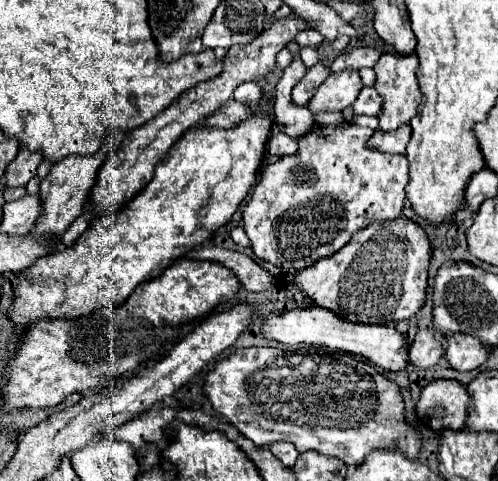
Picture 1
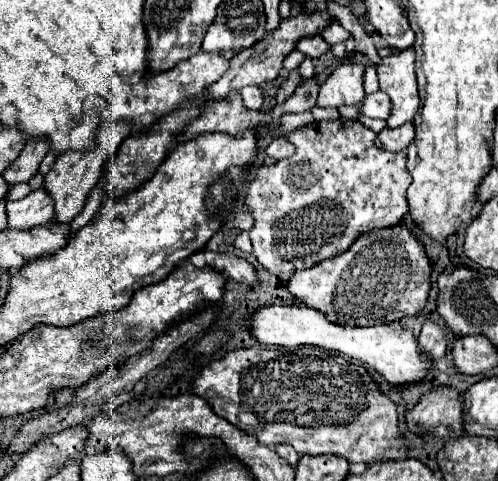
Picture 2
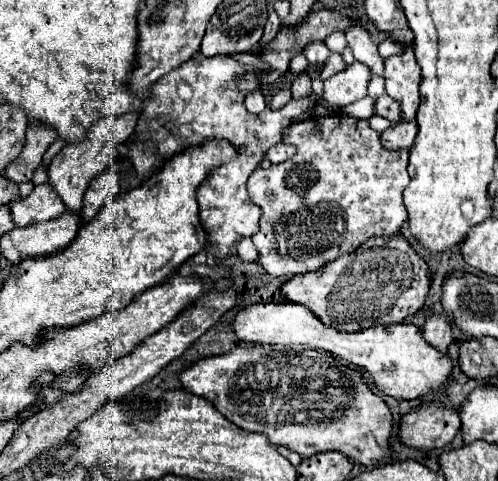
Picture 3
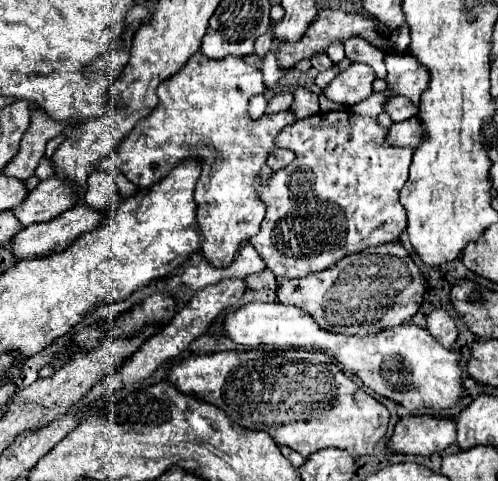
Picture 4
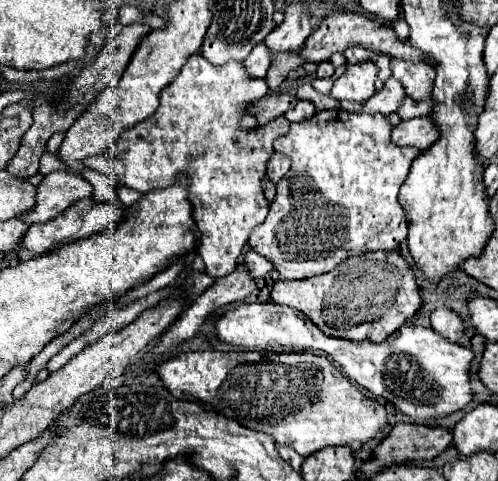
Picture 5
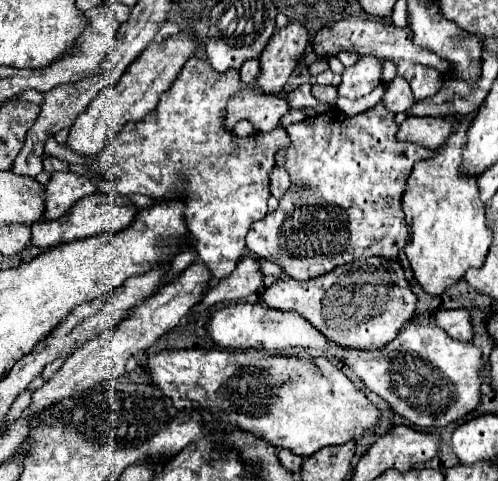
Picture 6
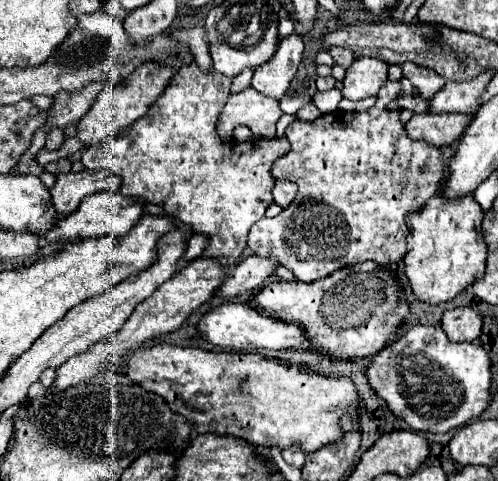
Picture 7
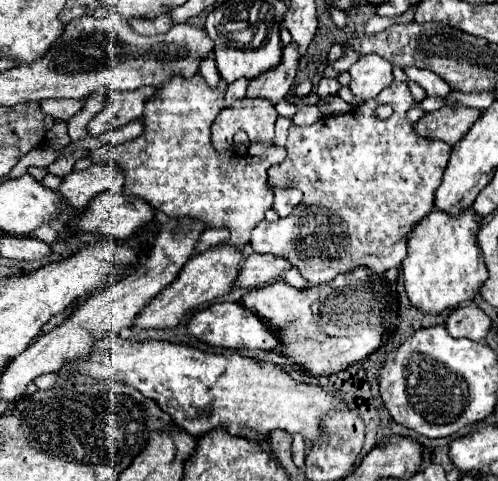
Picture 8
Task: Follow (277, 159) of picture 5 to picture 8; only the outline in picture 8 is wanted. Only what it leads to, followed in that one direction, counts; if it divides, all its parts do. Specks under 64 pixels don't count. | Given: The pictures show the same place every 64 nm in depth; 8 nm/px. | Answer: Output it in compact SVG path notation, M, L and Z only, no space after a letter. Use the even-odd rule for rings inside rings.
M276 190L274 192L274 210L280 218L290 216L292 210L302 204L302 192L300 190Z

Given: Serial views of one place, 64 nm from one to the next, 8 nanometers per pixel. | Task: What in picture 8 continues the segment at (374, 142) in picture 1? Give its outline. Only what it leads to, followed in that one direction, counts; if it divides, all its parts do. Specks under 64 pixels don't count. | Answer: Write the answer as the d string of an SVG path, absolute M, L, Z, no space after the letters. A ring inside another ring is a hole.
M446 106L426 114L418 124L414 124L414 128L420 136L442 140L454 146L464 136L464 132L468 132L468 128L472 128L472 124L480 118L480 112L482 110L470 106Z

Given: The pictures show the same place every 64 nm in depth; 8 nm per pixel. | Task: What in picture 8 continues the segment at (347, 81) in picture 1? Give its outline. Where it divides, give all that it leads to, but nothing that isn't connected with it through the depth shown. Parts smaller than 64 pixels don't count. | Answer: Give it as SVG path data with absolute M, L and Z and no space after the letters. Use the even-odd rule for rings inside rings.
M376 54L360 56L360 60L350 68L350 76L350 90L360 100L376 98L380 90L388 88L388 84L394 82L392 64L388 64L388 60Z

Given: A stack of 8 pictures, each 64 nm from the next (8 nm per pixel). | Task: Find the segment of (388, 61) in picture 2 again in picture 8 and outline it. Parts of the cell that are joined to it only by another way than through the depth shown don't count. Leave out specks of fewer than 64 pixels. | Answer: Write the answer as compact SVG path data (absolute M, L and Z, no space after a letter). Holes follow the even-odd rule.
M410 66L410 68L404 68L404 72L408 74L410 80L418 82L428 96L448 96L452 90L448 88L448 84L444 80L440 80L440 76L436 76L434 72L430 70L422 70L422 68L416 68L416 66Z

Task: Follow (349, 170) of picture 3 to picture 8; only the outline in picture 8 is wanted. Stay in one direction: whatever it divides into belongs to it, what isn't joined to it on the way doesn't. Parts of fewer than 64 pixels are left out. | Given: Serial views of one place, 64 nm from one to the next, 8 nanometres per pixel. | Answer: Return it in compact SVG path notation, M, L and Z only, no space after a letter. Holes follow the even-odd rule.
M394 82L390 88L382 90L378 98L360 104L348 114L320 118L316 124L306 128L292 126L288 142L286 142L286 152L288 152L286 160L270 168L272 172L270 184L286 186L284 184L286 178L294 178L296 182L298 178L314 178L312 172L316 166L324 168L330 180L326 184L326 190L324 190L324 180L322 178L320 182L316 180L320 188L314 188L314 196L310 202L316 214L310 214L310 216L292 214L278 222L262 220L252 230L252 240L250 240L252 250L260 254L270 252L270 254L286 256L292 262L292 266L298 268L300 274L314 286L334 280L338 274L352 272L358 266L366 266L376 274L384 274L390 268L398 268L402 260L406 258L408 232L412 232L412 228L422 220L422 216L428 216L428 210L432 210L436 186L440 186L442 172L452 152L452 148L440 140L428 140L424 136L416 136L412 122L406 120L406 112L416 106L420 106L420 102L412 98L408 86L404 82ZM378 104L390 104L394 108L394 114L388 120L374 118L374 108Z

